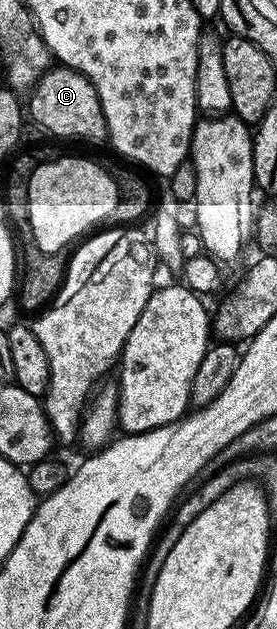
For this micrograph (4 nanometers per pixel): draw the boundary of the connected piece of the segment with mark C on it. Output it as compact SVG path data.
M51 67L50 71L38 79L29 96L29 119L31 116L44 131L62 140L87 140L90 144L98 144L101 140L103 143L107 139L106 119L96 94L96 86L92 86L90 79L74 68Z

